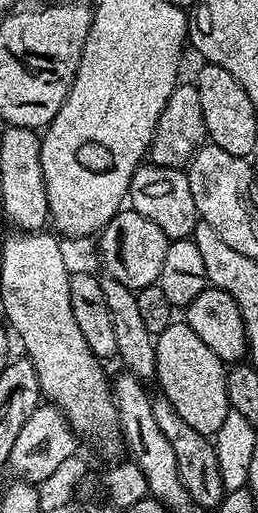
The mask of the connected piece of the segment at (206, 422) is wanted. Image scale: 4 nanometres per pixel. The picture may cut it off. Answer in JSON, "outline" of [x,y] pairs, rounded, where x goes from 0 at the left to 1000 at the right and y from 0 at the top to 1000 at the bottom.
{"outline":[[[709,624],[671,626],[659,639],[643,639],[643,647],[601,653],[605,661],[605,733],[601,743],[620,745],[616,766],[659,780],[659,788],[674,788],[674,803],[690,811],[705,811],[705,819],[721,819],[721,827],[736,827],[736,834],[752,834],[752,842],[771,846],[802,846],[829,850],[845,842],[845,834],[860,834],[860,819],[876,819],[891,797],[884,774],[876,772],[876,749],[884,747],[884,731],[876,727],[872,708],[845,702],[845,694],[829,694],[829,686],[814,686],[814,678],[798,678],[798,669],[771,659],[752,639],[736,639],[729,630]]]}

